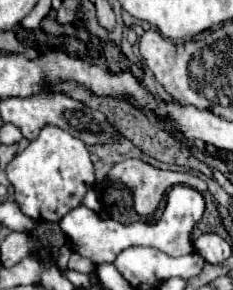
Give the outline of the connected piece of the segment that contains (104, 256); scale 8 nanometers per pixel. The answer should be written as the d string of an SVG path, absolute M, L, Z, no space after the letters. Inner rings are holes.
M174 185L168 191L168 201L166 201L166 211L162 213L162 217L156 223L146 223L146 221L136 221L130 225L122 225L114 219L102 219L98 213L94 213L88 207L76 207L72 209L68 215L64 215L64 219L60 221L60 229L66 233L70 249L80 253L82 257L88 257L94 265L98 263L112 263L120 251L128 249L128 247L136 247L136 245L144 245L144 247L154 247L164 251L170 257L178 257L178 255L186 255L192 253L192 241L190 241L190 233L192 227L200 221L204 213L204 197L186 185Z

